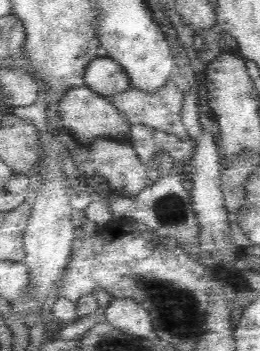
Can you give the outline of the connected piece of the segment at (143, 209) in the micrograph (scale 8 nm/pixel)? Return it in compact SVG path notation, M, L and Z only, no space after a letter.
M174 168L165 177L162 176L147 184L138 196L124 198L124 196L112 194L107 199L107 204L114 217L134 218L136 222L146 224L147 231L153 232L156 237L165 237L167 240L176 238L177 246L184 248L198 245L200 232L198 219L193 211L192 196L184 189L182 181L182 171Z

